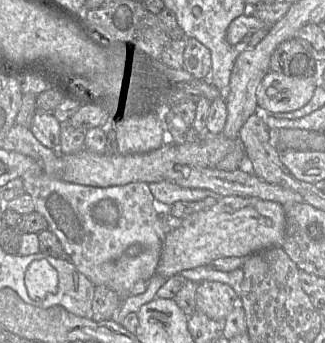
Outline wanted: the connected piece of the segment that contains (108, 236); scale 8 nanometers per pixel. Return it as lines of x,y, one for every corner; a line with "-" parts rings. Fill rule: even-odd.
45,173
38,176
22,176
25,193
31,196
35,211
48,223
48,229
60,241
65,253
74,266
84,274
94,286
106,286
125,300
139,280
149,281
155,274
160,260
165,235
165,223
161,209
148,183
131,182
125,185
94,187
65,182
-
103,199
115,202
119,210
116,225
108,226
97,222
92,209
-
138,246
136,255
128,255
127,250

